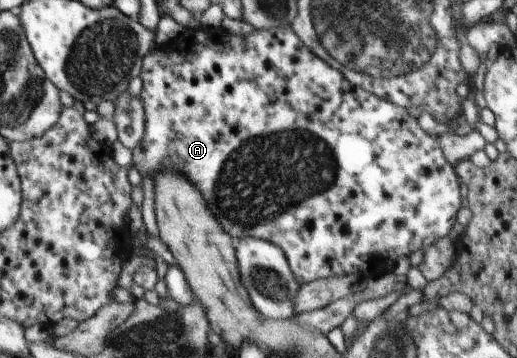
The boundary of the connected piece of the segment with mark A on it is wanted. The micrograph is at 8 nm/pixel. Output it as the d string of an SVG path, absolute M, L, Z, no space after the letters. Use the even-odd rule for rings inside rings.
M291 26L255 29L248 35L233 35L227 43L219 43L207 35L206 28L185 29L183 37L175 38L167 47L152 51L143 59L140 72L143 80L143 108L145 109L145 137L133 149L132 167L151 179L163 167L173 167L185 175L201 191L209 211L227 234L235 241L243 237L253 237L277 245L295 275L297 283L312 283L319 279L339 277L339 275L359 275L361 281L367 281L386 273L392 273L397 260L416 251L424 251L443 237L448 237L458 220L461 207L461 180L443 156L439 135L425 132L418 119L411 116L405 107L381 99L363 87L351 85L339 72L325 61L316 57ZM333 147L335 147L335 187L333 187Z

